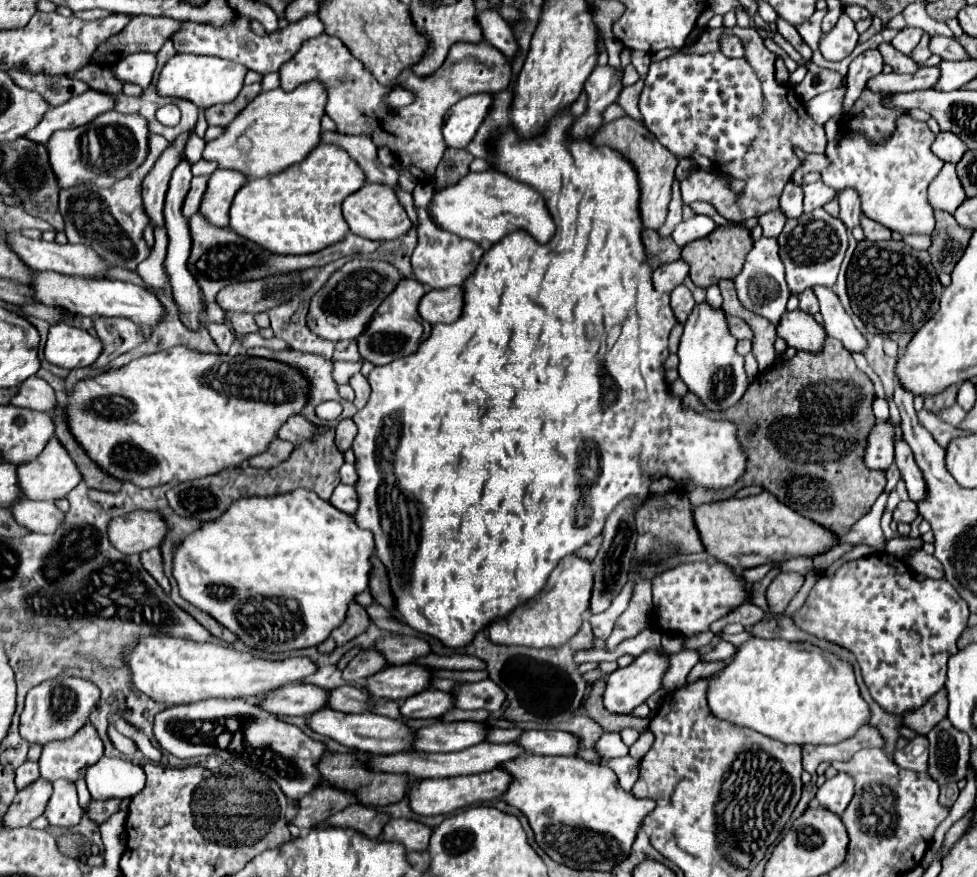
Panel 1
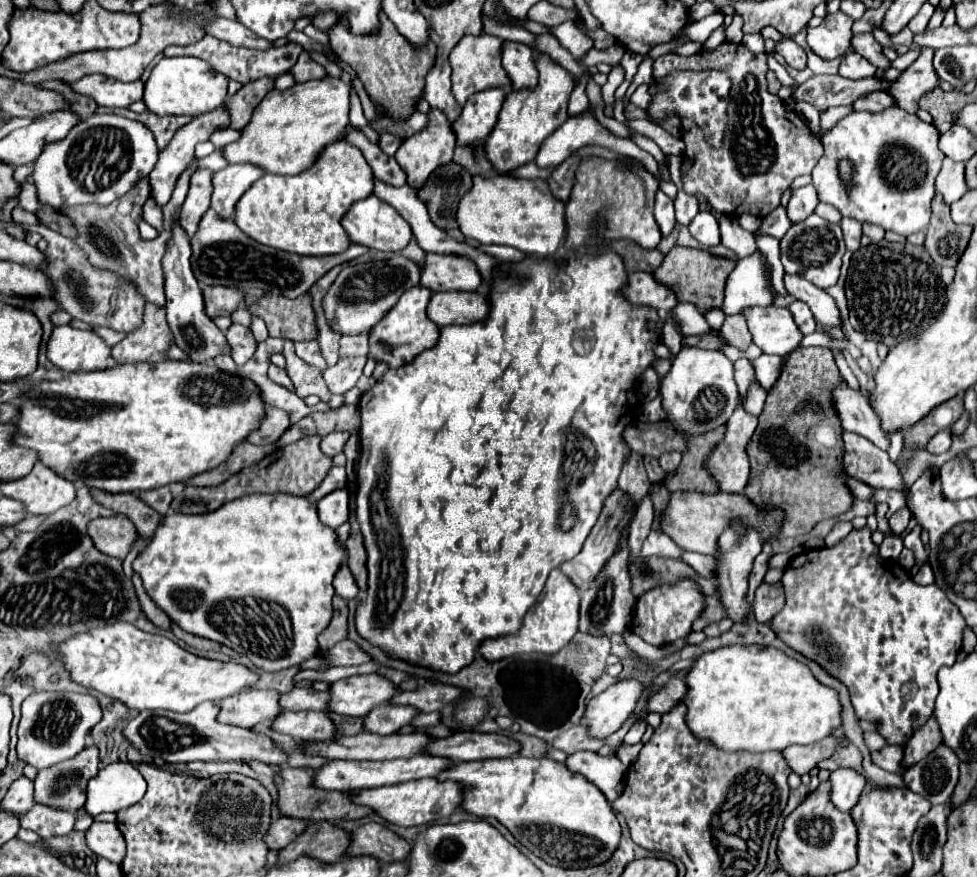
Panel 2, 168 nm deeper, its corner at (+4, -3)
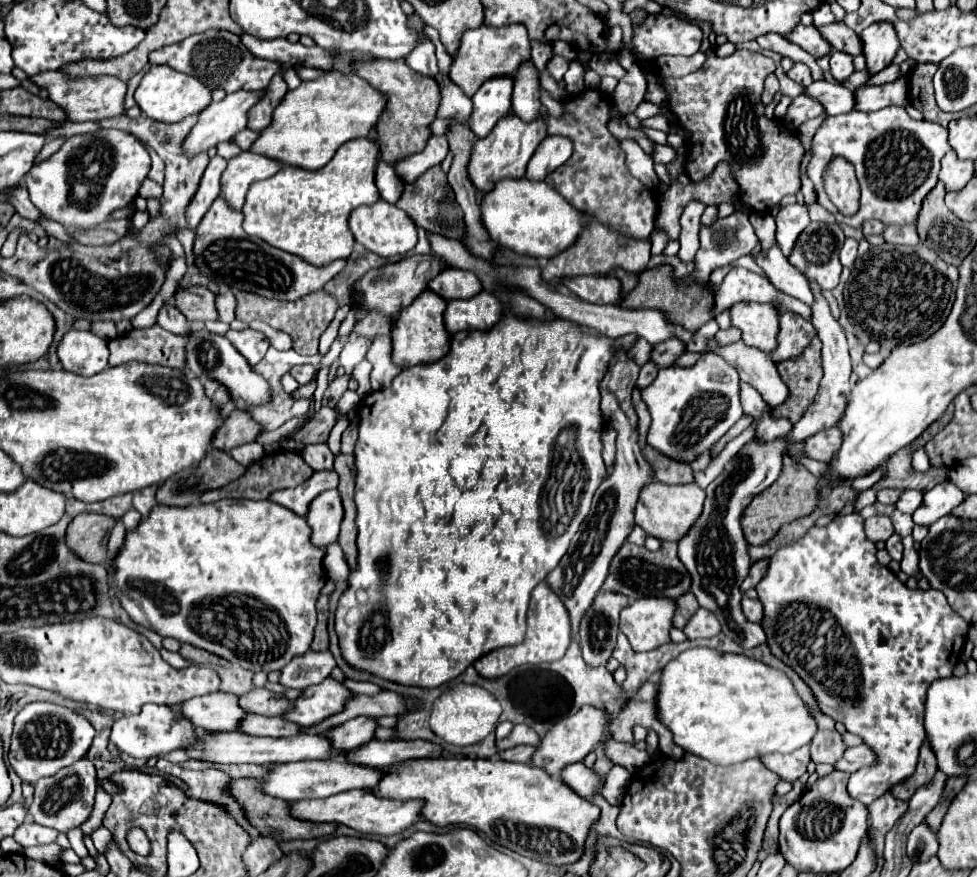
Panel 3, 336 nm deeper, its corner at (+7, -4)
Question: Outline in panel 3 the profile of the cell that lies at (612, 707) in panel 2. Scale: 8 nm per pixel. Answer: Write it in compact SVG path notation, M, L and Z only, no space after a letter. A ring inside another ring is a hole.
M585 706L577 714L567 716L559 724L553 724L553 728L545 734L545 738L539 742L537 750L531 756L531 764L537 768L543 768L547 774L557 776L565 766L581 762L591 750L599 746L599 742L605 736L605 726L609 722L609 716L597 708Z

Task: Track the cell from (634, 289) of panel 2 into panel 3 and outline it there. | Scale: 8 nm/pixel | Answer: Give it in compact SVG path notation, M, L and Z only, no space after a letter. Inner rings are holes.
M577 276L563 280L565 286L591 304L615 304L621 284L613 276Z

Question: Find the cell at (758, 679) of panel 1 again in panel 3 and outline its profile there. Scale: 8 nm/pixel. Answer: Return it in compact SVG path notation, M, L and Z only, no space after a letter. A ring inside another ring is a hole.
M691 648L681 652L661 670L657 686L657 718L671 730L673 742L685 752L701 756L713 764L737 764L749 758L761 758L771 752L793 752L811 742L817 724L807 706L797 696L791 680L777 668L761 664L743 654L725 654L711 648Z

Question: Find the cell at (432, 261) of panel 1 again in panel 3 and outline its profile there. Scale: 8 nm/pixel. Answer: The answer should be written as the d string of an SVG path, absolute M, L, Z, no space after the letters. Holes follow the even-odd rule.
M447 268L429 282L429 290L433 290L435 294L439 294L445 300L455 300L455 298L467 300L467 298L473 298L475 294L479 294L483 290L483 284L469 270Z

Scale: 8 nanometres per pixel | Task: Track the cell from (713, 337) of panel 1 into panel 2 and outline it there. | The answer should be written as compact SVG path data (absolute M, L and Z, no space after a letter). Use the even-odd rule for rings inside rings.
M682 347L672 361L670 373L660 381L660 393L664 411L668 413L676 431L698 435L724 425L738 403L732 361L718 349Z

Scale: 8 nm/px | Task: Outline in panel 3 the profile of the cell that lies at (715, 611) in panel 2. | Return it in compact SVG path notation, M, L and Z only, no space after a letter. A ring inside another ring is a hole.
M685 592L685 596L679 596L673 602L677 604L677 610L675 610L675 616L673 616L673 626L681 630L687 624L689 616L693 616L693 612L699 608L699 604L697 604L697 598L691 592Z

